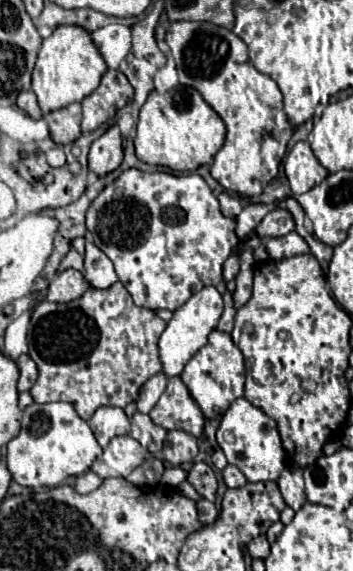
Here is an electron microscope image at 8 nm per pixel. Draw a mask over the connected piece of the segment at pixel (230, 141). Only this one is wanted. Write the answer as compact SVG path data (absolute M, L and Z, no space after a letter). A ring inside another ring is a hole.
M172 22L170 30L166 32L166 44L170 46L176 60L180 84L196 88L226 124L226 142L214 156L212 178L230 192L238 192L244 196L262 194L268 182L276 178L280 160L294 132L282 110L282 92L278 84L254 68L248 58L248 46L228 28L220 28L208 22Z

